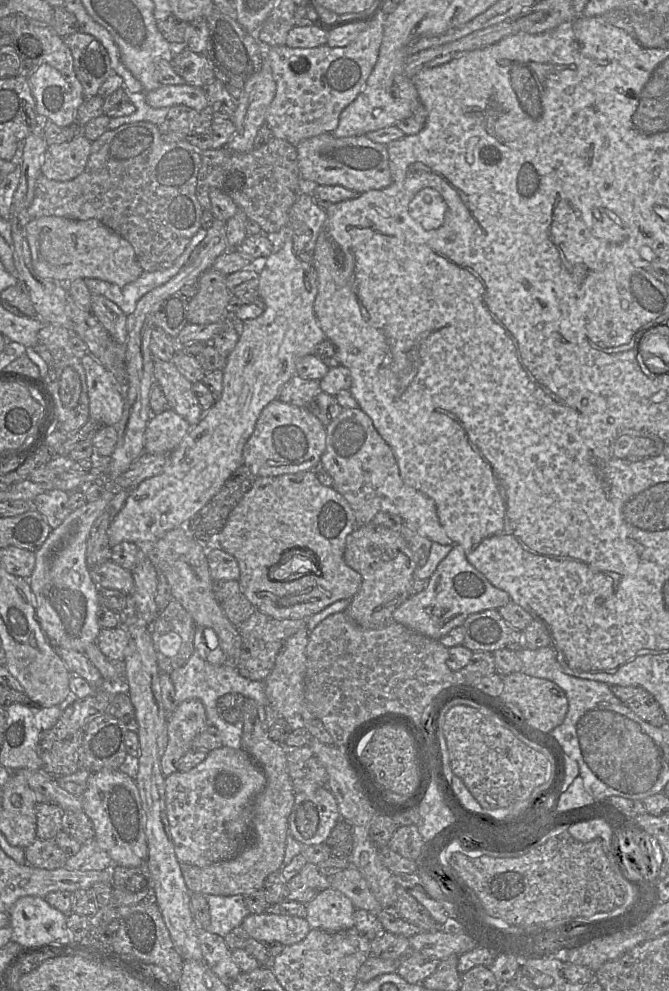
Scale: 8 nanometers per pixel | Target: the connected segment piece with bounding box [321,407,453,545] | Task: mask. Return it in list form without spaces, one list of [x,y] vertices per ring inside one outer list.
[[[343,408],[325,427],[326,448],[321,463],[333,479],[332,487],[349,503],[356,526],[371,523],[378,512],[386,512],[401,517],[406,526],[432,542],[453,544],[440,524],[434,501],[403,482],[391,447],[363,410]]]

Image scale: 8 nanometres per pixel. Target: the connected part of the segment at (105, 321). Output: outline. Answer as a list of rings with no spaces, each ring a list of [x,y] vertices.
[[[92,294],[91,312],[114,341],[125,345],[128,338],[127,315],[117,304],[103,295]]]

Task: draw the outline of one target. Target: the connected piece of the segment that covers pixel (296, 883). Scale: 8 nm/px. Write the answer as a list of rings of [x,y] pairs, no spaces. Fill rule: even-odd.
[[[306,865],[288,882],[288,900],[310,902],[318,893],[330,887],[330,879],[320,873],[318,865]]]

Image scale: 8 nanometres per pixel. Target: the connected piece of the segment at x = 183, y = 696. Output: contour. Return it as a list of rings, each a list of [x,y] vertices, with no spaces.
[[[194,651],[189,660],[183,666],[175,669],[170,674],[170,677],[174,685],[175,699],[177,702],[181,703],[189,699],[198,699],[201,701],[205,708],[208,725],[214,726],[220,731],[224,747],[231,747],[234,749],[242,748],[241,738],[244,723],[242,718],[236,723],[229,723],[220,716],[217,708],[217,700],[222,695],[227,693],[239,693],[264,706],[267,732],[268,725],[273,722],[276,717],[280,717],[275,714],[270,706],[264,681],[251,680],[240,675],[235,666],[229,662],[223,665],[213,665],[203,660],[199,654]]]

